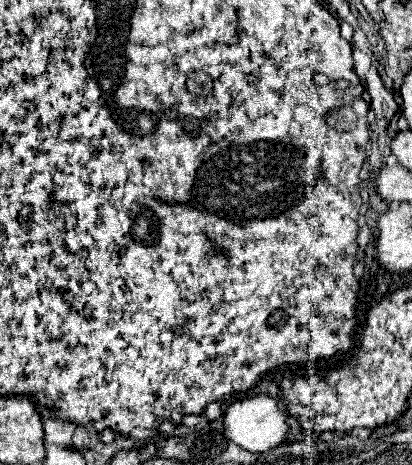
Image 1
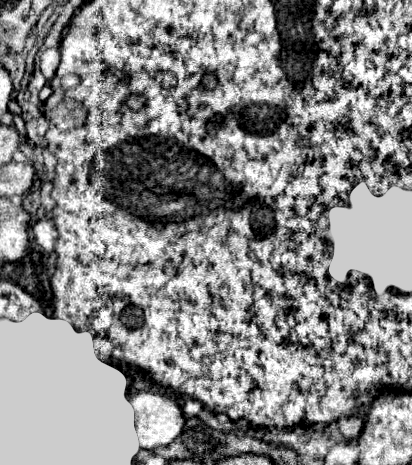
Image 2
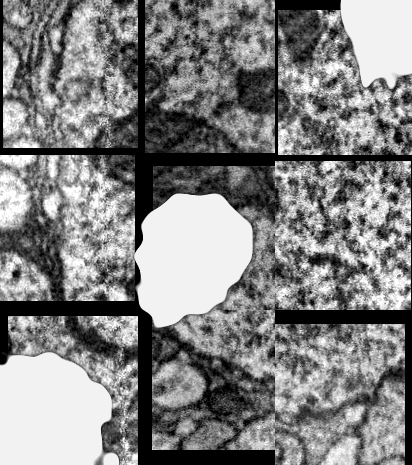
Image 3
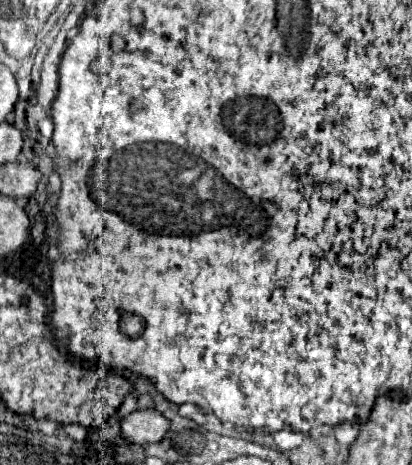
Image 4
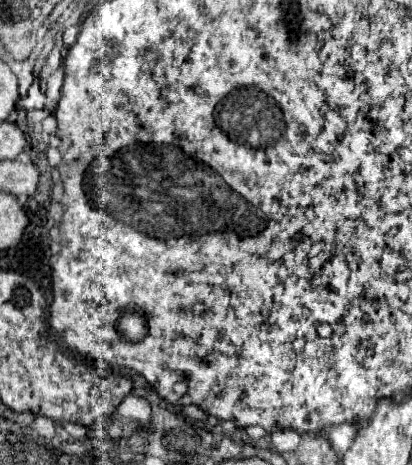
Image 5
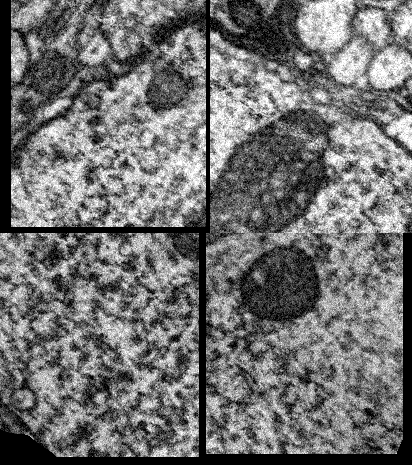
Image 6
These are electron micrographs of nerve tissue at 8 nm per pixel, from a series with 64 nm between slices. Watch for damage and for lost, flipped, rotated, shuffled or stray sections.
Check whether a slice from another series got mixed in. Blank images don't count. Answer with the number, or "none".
none

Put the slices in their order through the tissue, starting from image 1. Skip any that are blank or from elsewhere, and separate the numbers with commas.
1, 2, 3, 4, 5, 6

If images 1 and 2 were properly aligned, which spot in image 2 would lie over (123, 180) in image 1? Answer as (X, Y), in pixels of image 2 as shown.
(286, 176)

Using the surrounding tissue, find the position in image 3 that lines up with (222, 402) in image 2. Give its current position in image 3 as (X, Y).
(251, 362)

